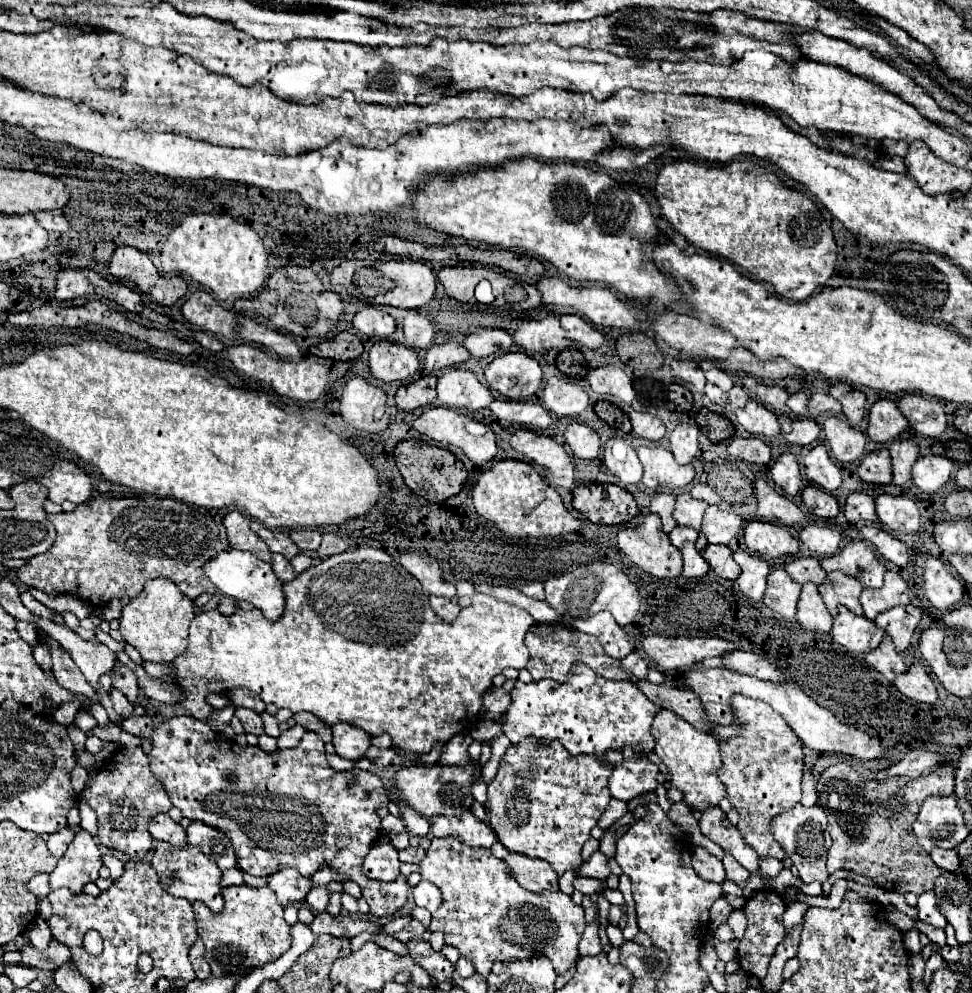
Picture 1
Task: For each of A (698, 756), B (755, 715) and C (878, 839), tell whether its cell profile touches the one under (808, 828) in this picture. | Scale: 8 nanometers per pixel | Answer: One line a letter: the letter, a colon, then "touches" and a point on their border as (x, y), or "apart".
A: apart
B: touches (772, 831)
C: touches (829, 835)

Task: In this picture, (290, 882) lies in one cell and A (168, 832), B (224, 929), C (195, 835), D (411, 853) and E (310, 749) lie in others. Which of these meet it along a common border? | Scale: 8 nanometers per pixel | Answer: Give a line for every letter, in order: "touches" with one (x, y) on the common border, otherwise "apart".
A: apart
B: touches (275, 895)
C: apart
D: apart
E: touches (291, 867)

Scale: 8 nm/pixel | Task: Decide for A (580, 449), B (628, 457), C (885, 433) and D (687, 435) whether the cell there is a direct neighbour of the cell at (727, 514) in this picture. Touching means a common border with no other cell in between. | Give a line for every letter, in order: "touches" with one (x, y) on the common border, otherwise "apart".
A: apart
B: apart
C: apart
D: apart

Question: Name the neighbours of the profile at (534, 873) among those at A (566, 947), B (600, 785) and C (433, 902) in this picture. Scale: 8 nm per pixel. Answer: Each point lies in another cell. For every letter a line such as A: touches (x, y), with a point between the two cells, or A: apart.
A: touches (528, 889)
B: touches (537, 859)
C: apart

